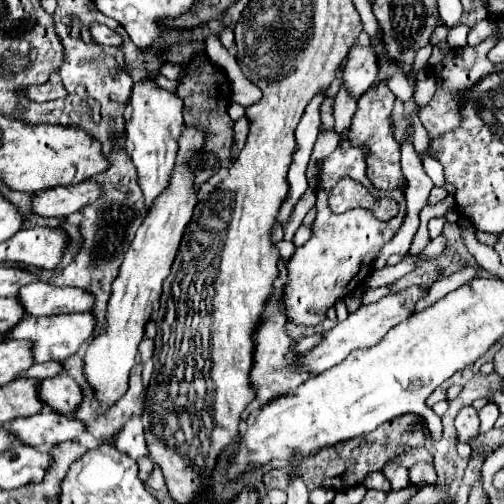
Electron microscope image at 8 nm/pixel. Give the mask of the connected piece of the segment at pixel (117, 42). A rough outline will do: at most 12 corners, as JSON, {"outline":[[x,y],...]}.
{"outline":[[105,24],[89,26],[97,44],[121,46],[121,36]]}

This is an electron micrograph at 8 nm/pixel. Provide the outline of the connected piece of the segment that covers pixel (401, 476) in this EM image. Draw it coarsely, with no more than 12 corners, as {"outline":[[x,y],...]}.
{"outline":[[385,464],[393,490],[407,486],[405,466]]}

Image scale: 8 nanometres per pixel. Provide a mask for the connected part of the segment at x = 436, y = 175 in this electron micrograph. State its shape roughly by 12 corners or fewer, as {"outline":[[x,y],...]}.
{"outline":[[423,157],[422,165],[435,186],[448,193],[455,187],[445,183],[443,166],[437,160]]}

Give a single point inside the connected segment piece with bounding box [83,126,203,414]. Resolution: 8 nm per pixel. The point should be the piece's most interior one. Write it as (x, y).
(110, 356)

